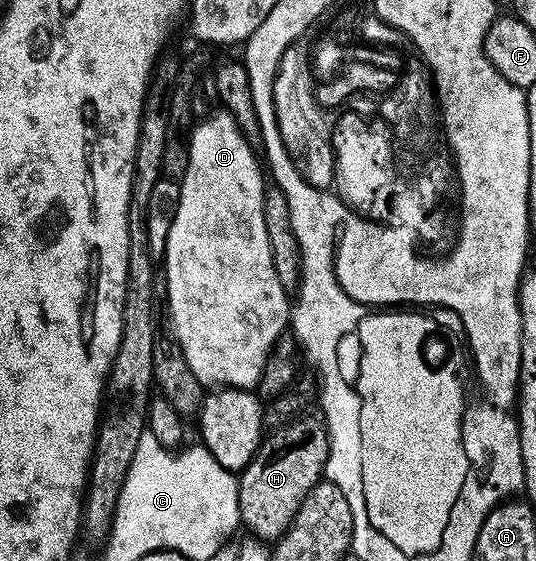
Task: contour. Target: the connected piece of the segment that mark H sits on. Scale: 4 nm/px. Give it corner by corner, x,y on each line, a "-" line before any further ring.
300,416
290,424
264,436
259,451
246,469
238,474
239,519
250,536
274,543
287,532
297,515
305,495
324,476
331,444
327,438
327,422
322,416

